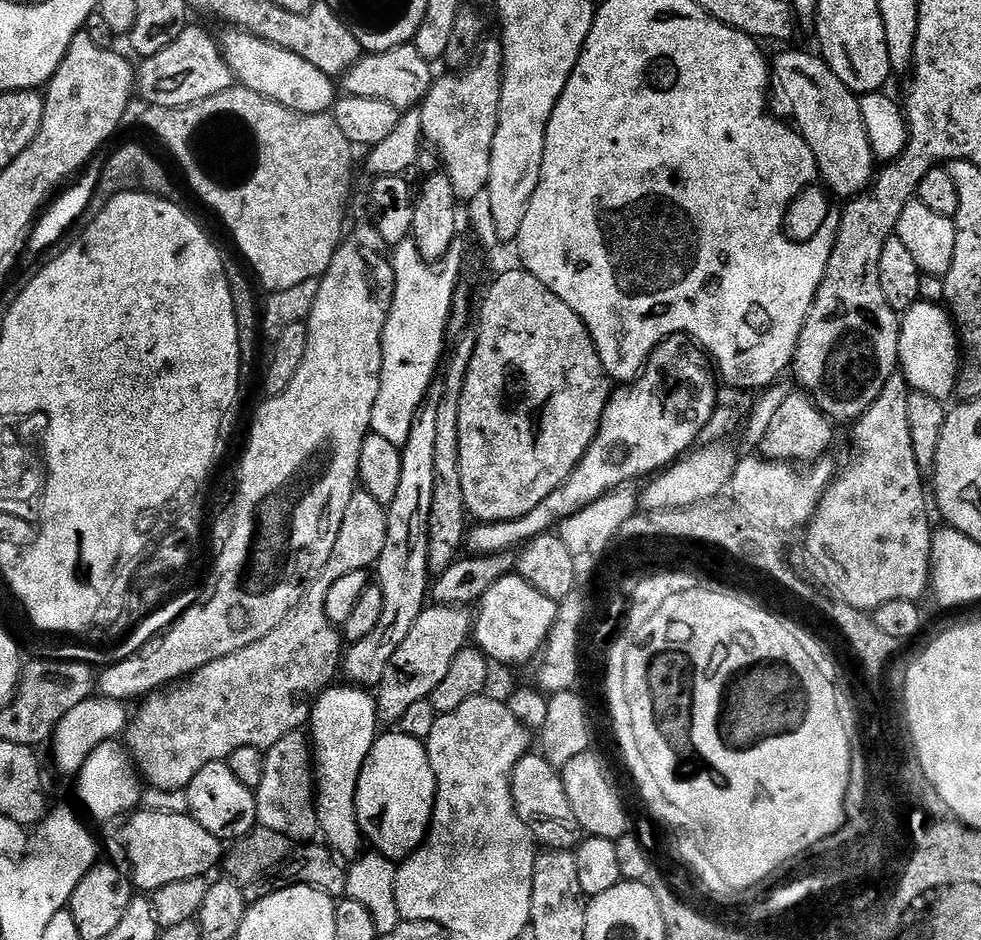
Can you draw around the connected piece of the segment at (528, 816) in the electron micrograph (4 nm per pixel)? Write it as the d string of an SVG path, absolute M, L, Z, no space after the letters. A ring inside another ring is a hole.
M542 754L523 756L512 771L512 797L516 814L524 825L527 835L537 840L544 850L563 852L577 843L578 836L574 831L570 798L566 798L566 790L561 773Z

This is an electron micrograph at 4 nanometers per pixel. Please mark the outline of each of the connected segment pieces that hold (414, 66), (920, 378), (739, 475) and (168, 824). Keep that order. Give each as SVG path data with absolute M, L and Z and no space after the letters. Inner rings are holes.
M415 43L403 44L394 50L361 55L360 61L342 77L343 91L358 98L379 98L401 110L412 110L423 104L433 86L433 65L418 54Z
M919 303L909 312L903 313L900 321L900 363L899 371L908 380L908 387L913 392L930 394L930 398L948 402L953 399L956 390L956 375L960 373L962 363L961 346L958 339L956 325L952 317L940 304Z
M748 456L745 460L743 457L737 463L730 485L732 503L738 506L738 510L742 510L742 514L746 514L750 522L754 522L769 534L807 529L828 488L838 475L835 462L832 458L825 458L807 466L797 466L792 462L756 456Z
M137 811L127 817L124 828L124 856L128 859L127 875L133 889L144 894L157 892L170 882L199 880L207 877L208 871L222 860L221 841L202 830L200 824L183 815Z

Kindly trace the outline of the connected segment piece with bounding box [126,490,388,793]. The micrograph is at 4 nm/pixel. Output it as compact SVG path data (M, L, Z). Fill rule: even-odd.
M363 490L353 491L350 502L346 505L346 518L342 518L342 530L338 530L338 542L334 542L334 550L330 554L330 562L326 562L326 566L320 571L320 576L313 582L312 587L309 588L308 595L305 596L304 601L297 606L278 627L274 630L270 630L270 634L266 634L266 638L262 638L258 642L246 646L246 650L238 650L226 658L218 658L214 662L210 662L206 667L195 673L195 675L182 686L185 686L185 688L180 689L178 692L169 691L167 694L157 695L155 698L149 699L147 703L145 703L149 704L141 710L137 717L135 715L131 719L126 729L126 748L132 759L136 761L136 766L141 777L143 777L147 783L149 780L149 785L151 785L153 789L159 792L179 793L181 790L187 789L188 783L192 781L194 774L198 774L198 770L202 770L202 766L206 766L210 762L218 762L219 760L227 761L228 756L234 754L234 750L242 750L243 748L267 750L273 748L279 740L286 738L286 734L301 731L301 729L311 721L312 707L316 705L316 699L326 691L333 681L335 681L332 679L338 676L342 668L342 647L340 648L340 644L342 645L342 632L339 627L332 625L332 623L328 621L328 615L326 614L326 594L330 590L330 586L334 586L334 582L338 578L343 578L346 574L354 574L354 570L371 569L373 565L375 565L376 559L382 554L382 546L386 546L387 529L388 513L385 505L379 504L369 492Z

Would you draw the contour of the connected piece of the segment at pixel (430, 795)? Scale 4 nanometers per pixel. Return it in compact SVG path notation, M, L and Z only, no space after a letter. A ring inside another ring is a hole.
M398 730L377 735L356 783L356 822L367 847L387 860L403 861L423 844L435 805L436 779L427 747Z

